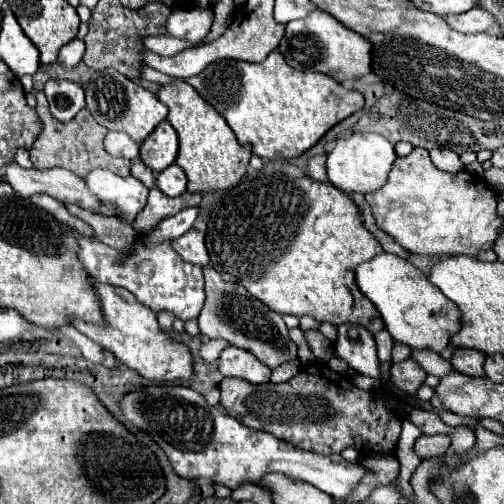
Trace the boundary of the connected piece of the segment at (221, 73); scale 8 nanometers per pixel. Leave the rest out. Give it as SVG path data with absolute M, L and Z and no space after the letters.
M272 51L262 63L228 61L228 59L216 61L196 77L190 77L186 81L228 121L238 143L240 145L250 143L254 153L262 159L292 159L306 153L320 141L320 137L328 129L332 129L336 123L344 121L346 117L364 107L364 97L358 91L346 89L344 85L332 81L332 77L324 77L322 73L294 71L292 67L286 65L284 57L278 51Z

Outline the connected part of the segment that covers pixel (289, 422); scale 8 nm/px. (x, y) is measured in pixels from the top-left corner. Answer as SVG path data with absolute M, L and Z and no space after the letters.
M324 363L306 365L304 371L280 385L254 385L244 379L222 379L218 389L220 405L244 425L272 433L282 441L320 455L340 453L344 447L392 453L400 437L402 419L396 411L388 411L382 399L372 399L370 391L356 389L348 375L334 373Z

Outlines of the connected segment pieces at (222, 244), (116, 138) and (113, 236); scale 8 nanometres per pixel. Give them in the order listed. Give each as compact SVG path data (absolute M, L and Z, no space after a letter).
M310 177L288 179L254 179L240 183L224 193L216 211L212 209L206 231L206 249L212 267L226 279L246 287L258 301L280 315L310 315L320 323L354 323L372 333L384 329L376 307L360 293L354 281L356 265L382 253L380 243L364 229L360 211L350 195L330 183L320 183Z
M108 131L104 139L104 147L108 153L124 159L136 159L138 157L138 143L128 135L128 133L118 133L118 131Z
M66 205L66 209L74 215L74 217L80 217L82 221L86 221L88 225L92 225L92 229L96 231L98 239L104 241L106 245L114 247L114 249L124 249L130 245L132 237L134 237L134 231L130 229L130 225L124 225L120 223L116 217L100 217L92 211L86 211L86 209L80 209L78 205Z

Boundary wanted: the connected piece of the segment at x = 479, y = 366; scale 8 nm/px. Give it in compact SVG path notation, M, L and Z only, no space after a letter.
M456 349L454 351L454 359L452 359L452 367L458 373L470 375L470 377L484 377L484 353L474 351L474 349Z

